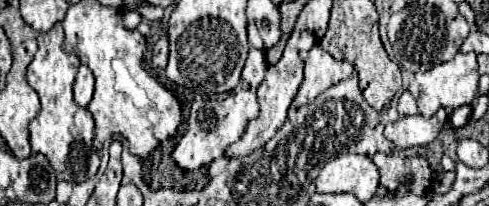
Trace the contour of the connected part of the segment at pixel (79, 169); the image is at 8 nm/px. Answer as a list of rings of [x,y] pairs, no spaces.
[[[57,23],[51,31],[37,37],[39,49],[27,67],[27,83],[37,91],[41,99],[39,115],[29,123],[29,141],[33,153],[43,153],[59,181],[83,183],[95,177],[99,169],[99,155],[91,149],[93,141],[93,117],[87,109],[77,107],[73,101],[73,83],[79,69],[79,59],[73,53],[63,51],[63,27]]]

